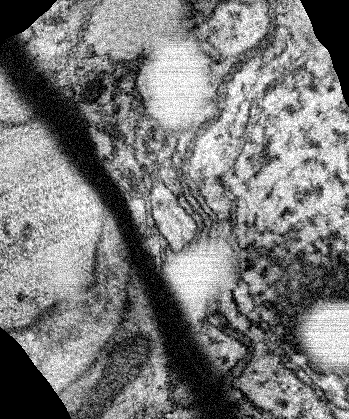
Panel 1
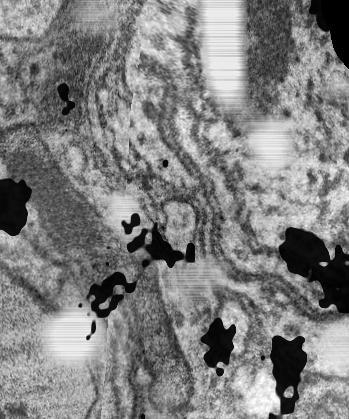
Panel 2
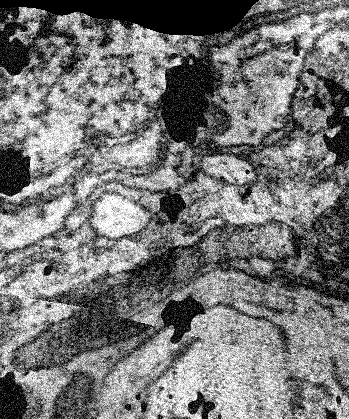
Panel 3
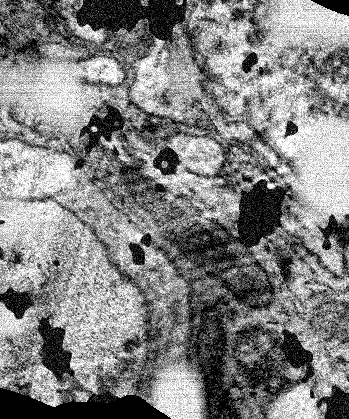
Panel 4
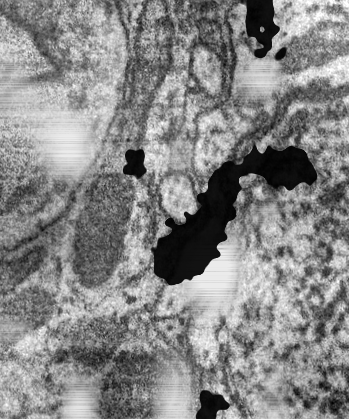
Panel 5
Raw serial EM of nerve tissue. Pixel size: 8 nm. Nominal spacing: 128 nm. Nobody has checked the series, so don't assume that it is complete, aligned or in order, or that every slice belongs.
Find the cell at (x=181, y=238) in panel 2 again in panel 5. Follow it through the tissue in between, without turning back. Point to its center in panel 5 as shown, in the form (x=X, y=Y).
(x=177, y=197)

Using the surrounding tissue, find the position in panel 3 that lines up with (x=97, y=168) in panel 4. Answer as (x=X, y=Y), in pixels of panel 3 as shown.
(x=193, y=262)

